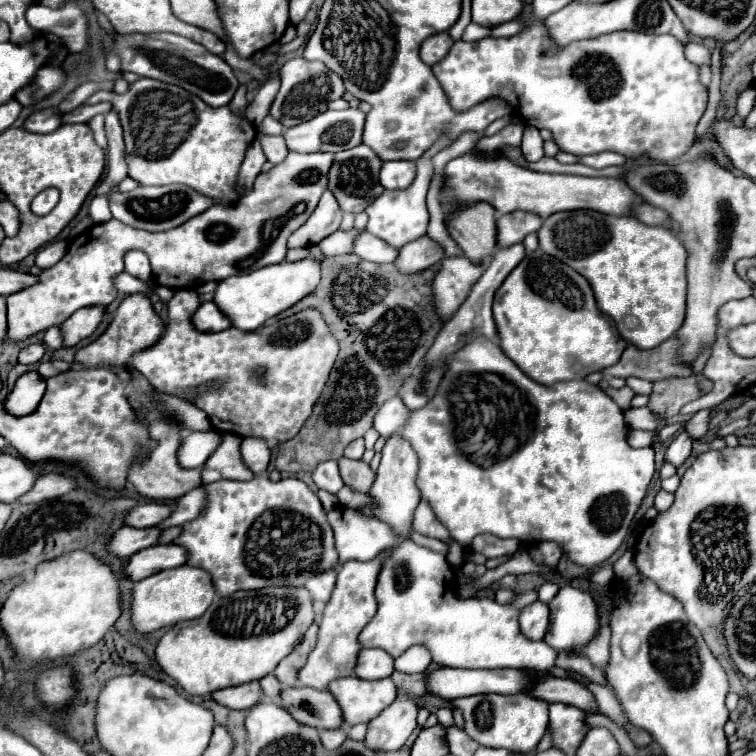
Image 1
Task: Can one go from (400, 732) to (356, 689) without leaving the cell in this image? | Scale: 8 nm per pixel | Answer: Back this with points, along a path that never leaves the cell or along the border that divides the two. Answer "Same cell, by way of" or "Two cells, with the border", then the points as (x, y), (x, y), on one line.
Two cells, with the border (369, 723), (370, 720), (379, 716), (390, 704), (394, 703), (398, 692)

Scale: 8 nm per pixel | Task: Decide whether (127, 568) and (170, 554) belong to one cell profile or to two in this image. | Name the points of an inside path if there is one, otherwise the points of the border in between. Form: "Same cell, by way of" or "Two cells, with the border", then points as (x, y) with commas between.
Same cell, by way of (148, 562)

